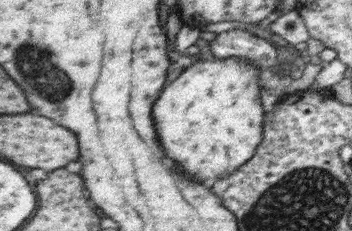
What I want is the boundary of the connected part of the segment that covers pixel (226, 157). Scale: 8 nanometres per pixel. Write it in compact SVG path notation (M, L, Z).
M209 54L201 56L194 68L190 66L188 70L184 70L172 84L162 90L160 98L154 102L152 118L166 154L192 178L210 182L208 186L212 186L216 178L248 162L263 139L265 110L260 84L263 84L261 70L246 59L219 59Z

